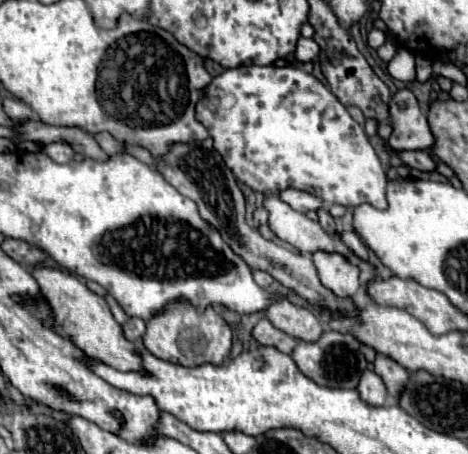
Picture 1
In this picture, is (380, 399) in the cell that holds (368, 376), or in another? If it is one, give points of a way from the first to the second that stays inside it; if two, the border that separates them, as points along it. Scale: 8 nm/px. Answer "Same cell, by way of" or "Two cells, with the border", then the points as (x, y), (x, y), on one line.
Same cell, by way of (379, 388)

